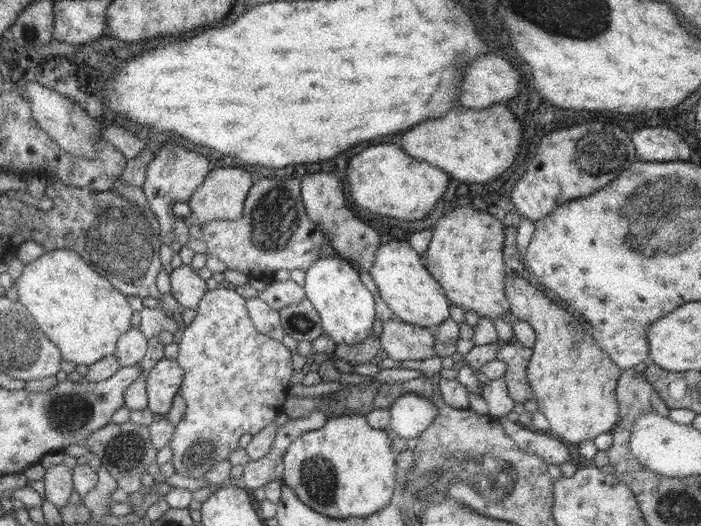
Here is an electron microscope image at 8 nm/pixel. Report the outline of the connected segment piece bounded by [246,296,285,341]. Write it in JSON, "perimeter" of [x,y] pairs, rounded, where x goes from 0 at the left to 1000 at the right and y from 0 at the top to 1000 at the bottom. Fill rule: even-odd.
{"perimeter":[[[369,563],[351,570],[351,578],[354,578],[355,603],[359,605],[367,631],[372,631],[391,646],[402,648],[407,627],[397,589],[377,574]]]}

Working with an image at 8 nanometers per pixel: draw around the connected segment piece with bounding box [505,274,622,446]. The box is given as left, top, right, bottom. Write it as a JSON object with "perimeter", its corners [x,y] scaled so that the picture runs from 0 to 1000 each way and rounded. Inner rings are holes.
{"perimeter":[[[725,521],[720,529],[720,557],[729,578],[728,591],[742,610],[750,610],[765,633],[760,671],[752,700],[752,726],[759,732],[769,783],[779,791],[785,806],[782,823],[809,846],[826,848],[836,837],[847,837],[853,825],[873,819],[883,802],[879,753],[887,702],[872,686],[867,669],[850,650],[842,627],[827,616],[825,603],[793,578],[767,544],[757,540],[752,527]]]}

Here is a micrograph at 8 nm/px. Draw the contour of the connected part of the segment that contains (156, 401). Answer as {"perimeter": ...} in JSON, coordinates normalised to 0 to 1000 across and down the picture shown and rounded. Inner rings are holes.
{"perimeter":[[[234,679],[207,711],[207,721],[210,774],[220,787],[235,791],[245,776],[248,753],[255,749],[262,722],[262,702],[252,684]]]}

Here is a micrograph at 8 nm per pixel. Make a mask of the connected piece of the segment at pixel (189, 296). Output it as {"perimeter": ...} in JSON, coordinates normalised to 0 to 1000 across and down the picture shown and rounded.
{"perimeter":[[[257,504],[241,521],[244,559],[264,586],[281,589],[295,546],[282,515],[271,504]]]}

